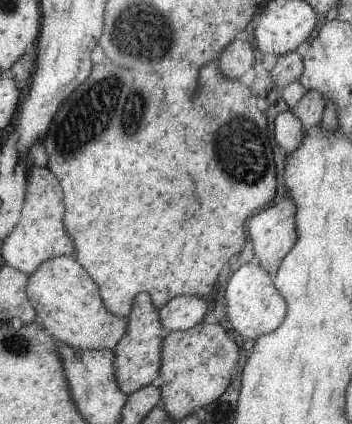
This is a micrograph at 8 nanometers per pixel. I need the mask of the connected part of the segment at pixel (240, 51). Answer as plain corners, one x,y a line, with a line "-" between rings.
234,39
218,57
219,71
229,79
238,80
251,67
256,67
255,53
249,42

